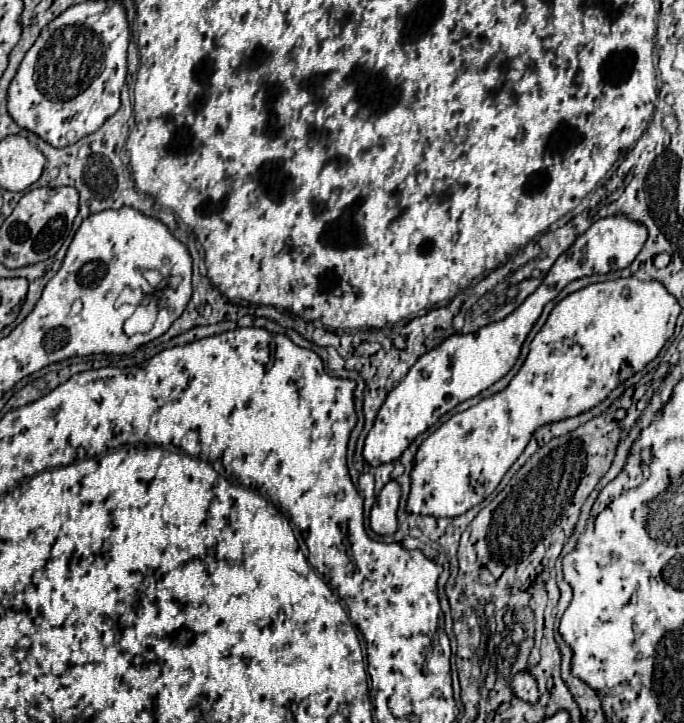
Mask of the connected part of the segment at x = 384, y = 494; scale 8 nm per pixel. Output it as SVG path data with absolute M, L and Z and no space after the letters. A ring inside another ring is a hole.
M390 480L378 494L372 512L370 512L370 528L380 534L394 534L398 524L396 524L396 510L398 510L398 500L400 500L400 486L398 482Z

